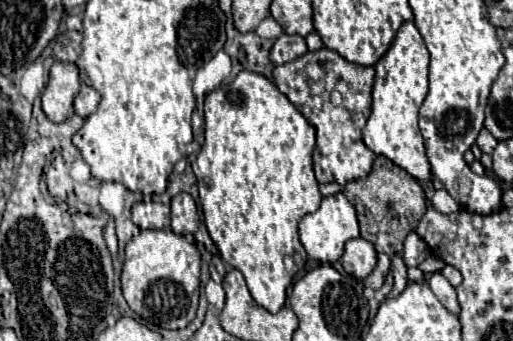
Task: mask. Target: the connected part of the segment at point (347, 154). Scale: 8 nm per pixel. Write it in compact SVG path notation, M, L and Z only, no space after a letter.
M330 48L306 52L304 56L274 68L274 82L278 90L304 114L316 128L314 174L320 184L338 182L344 186L350 180L364 178L372 170L376 154L366 148L362 128L372 108L374 68L358 66L344 60Z

